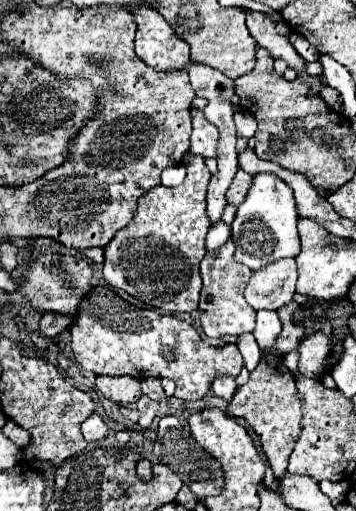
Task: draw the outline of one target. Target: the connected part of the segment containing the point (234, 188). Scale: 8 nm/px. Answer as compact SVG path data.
M238 168L236 176L234 176L234 180L232 180L232 184L230 184L228 192L226 192L226 202L238 208L242 204L244 196L248 194L248 188L252 186L250 182L252 182L252 176L248 176L242 168Z

